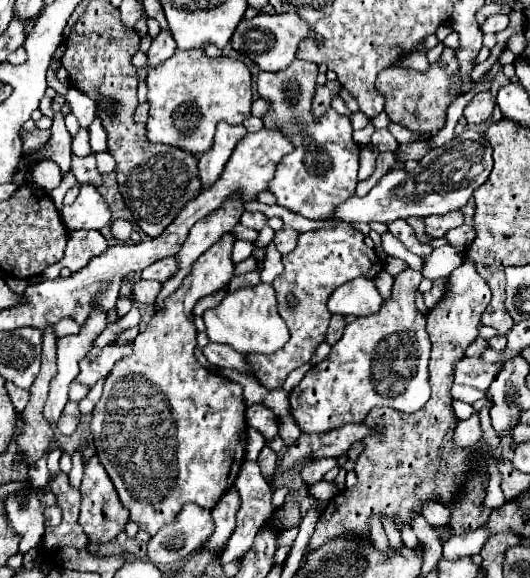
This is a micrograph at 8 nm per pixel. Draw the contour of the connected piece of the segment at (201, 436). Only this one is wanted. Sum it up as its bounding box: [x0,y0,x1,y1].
[92,234,246,536]

